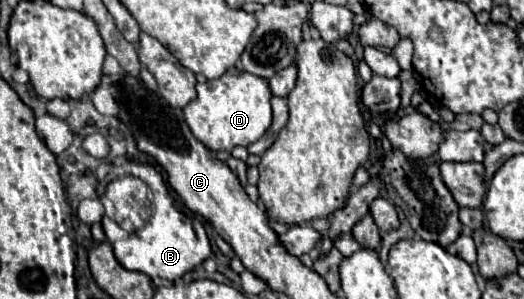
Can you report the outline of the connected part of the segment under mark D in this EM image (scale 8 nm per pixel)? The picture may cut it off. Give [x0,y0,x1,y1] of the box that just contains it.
[183,67,271,151]

